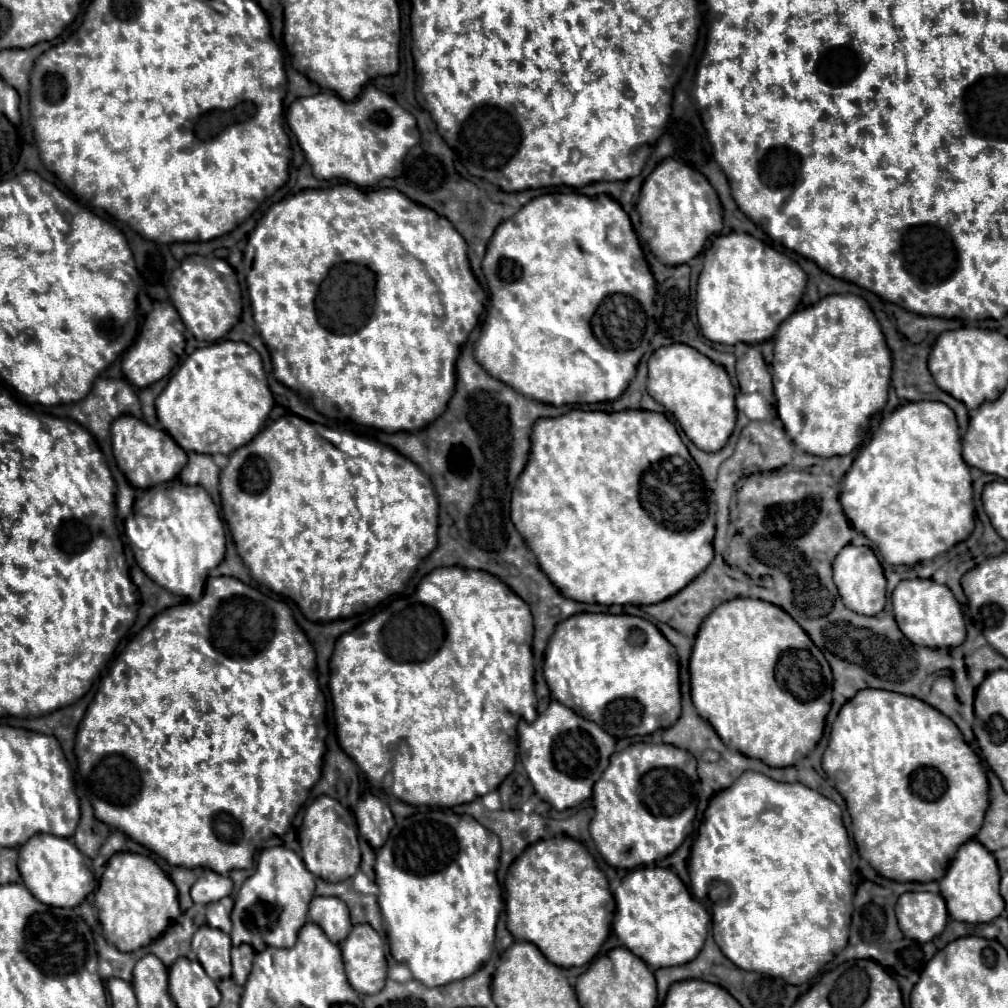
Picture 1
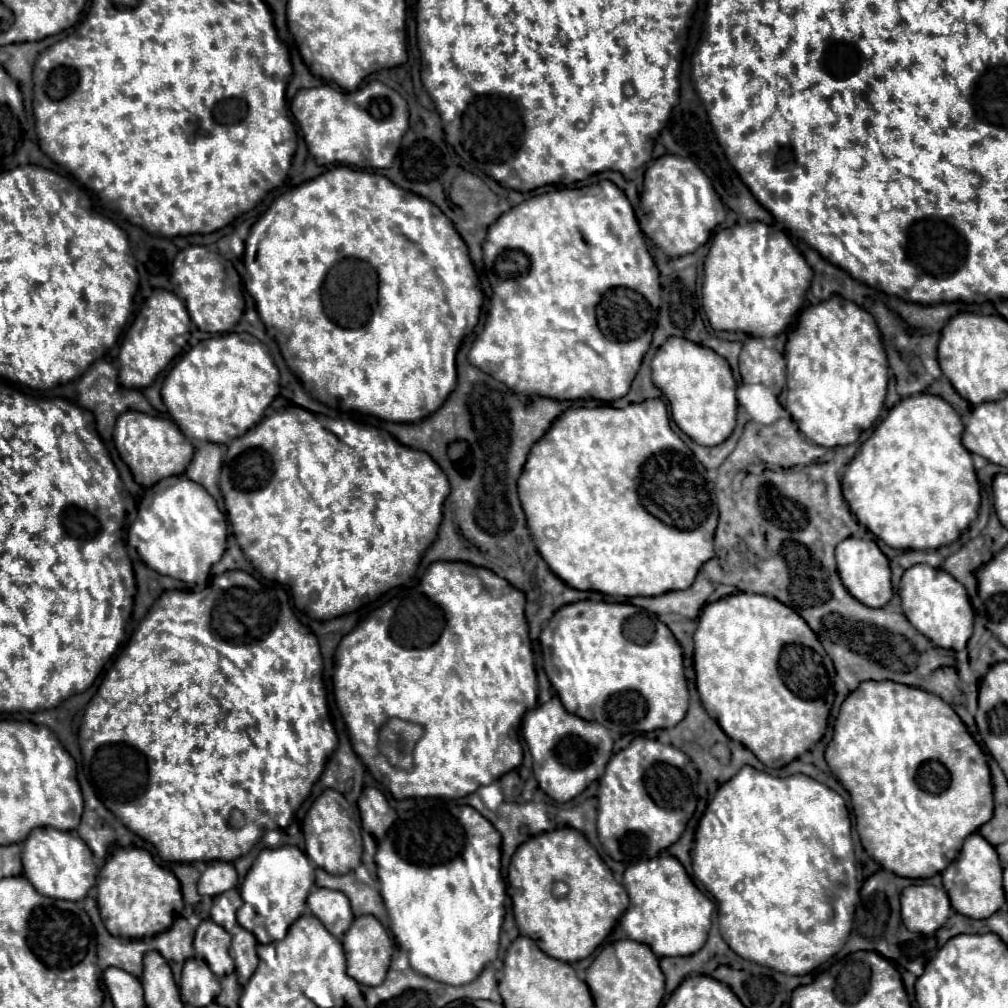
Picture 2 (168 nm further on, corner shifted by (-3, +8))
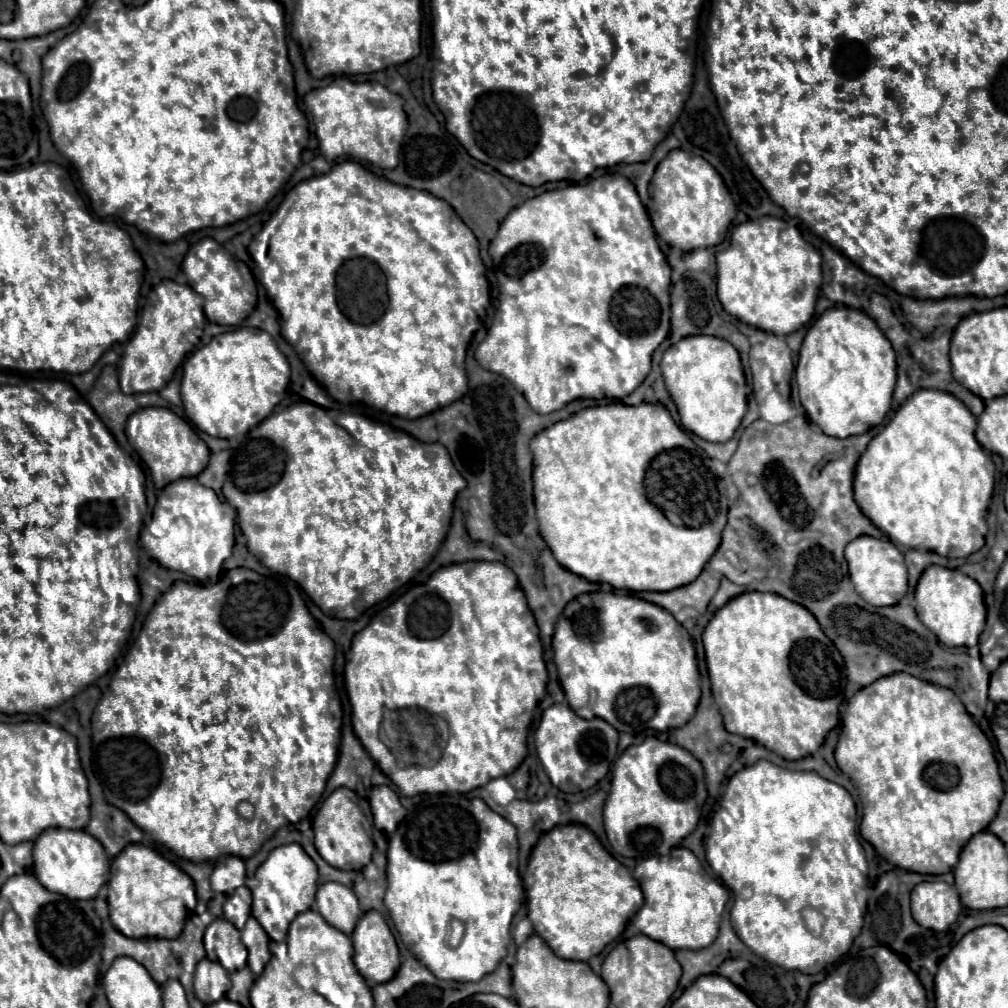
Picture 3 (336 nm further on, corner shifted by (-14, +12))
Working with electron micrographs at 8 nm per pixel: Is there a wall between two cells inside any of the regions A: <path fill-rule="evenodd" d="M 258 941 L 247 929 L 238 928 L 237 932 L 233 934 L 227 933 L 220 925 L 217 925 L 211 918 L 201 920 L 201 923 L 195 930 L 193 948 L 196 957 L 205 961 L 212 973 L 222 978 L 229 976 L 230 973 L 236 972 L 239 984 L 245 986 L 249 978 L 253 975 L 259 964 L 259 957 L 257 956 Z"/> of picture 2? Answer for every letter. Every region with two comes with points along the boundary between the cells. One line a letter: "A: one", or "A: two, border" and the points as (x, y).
A: two, border (232, 936), (229, 951), (235, 971)

